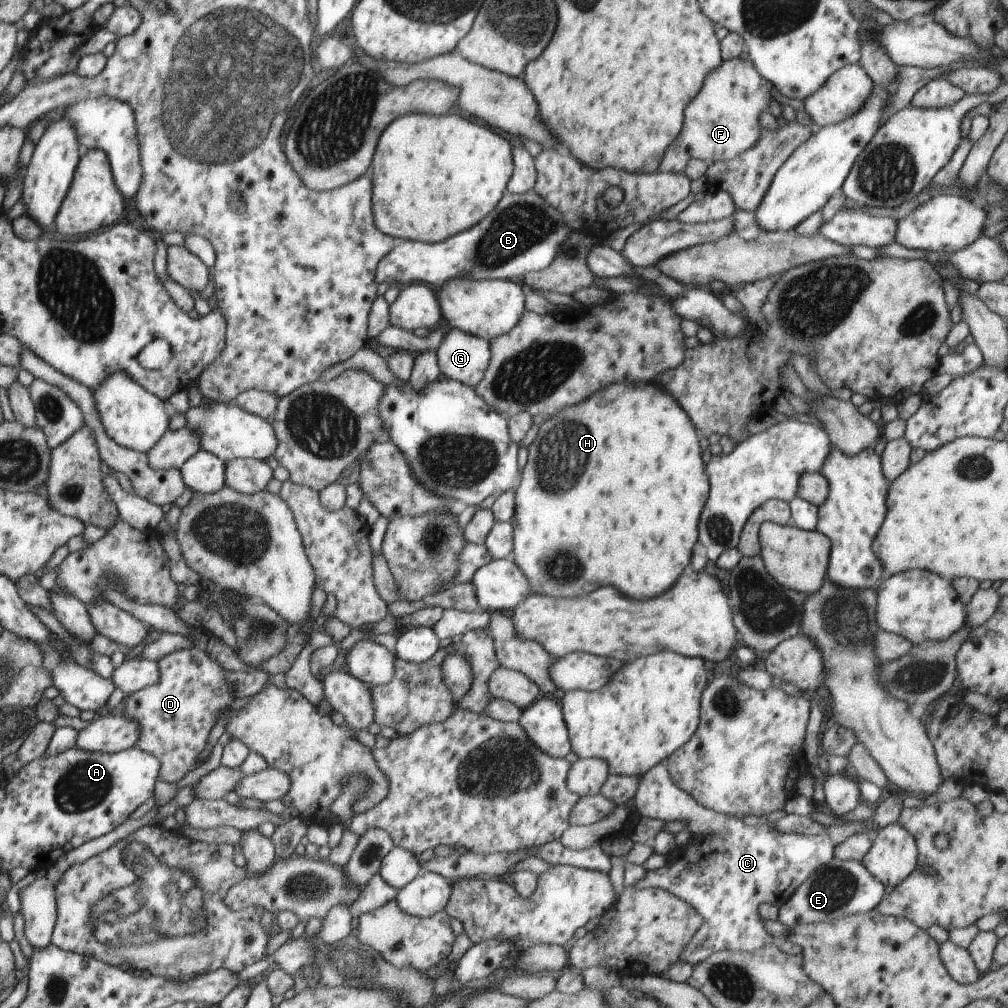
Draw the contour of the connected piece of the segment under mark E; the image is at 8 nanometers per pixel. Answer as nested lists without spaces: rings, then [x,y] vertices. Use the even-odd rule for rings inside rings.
[[[834,857],[826,866],[820,866],[796,892],[779,907],[778,918],[785,926],[816,924],[845,916],[864,914],[876,909],[885,896],[885,886],[874,878],[863,862],[840,860]]]

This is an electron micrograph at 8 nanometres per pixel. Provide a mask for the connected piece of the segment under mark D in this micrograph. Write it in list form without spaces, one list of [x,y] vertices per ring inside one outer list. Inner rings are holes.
[[[182,648],[164,658],[157,660],[160,668],[158,682],[142,688],[138,692],[127,695],[122,715],[136,720],[140,724],[140,740],[136,747],[150,752],[160,760],[159,780],[174,784],[180,782],[188,772],[192,772],[200,764],[200,754],[208,746],[208,732],[214,726],[220,712],[224,712],[226,704],[234,700],[230,686],[226,682],[226,672],[220,664],[216,664],[210,656],[206,656],[203,648]]]

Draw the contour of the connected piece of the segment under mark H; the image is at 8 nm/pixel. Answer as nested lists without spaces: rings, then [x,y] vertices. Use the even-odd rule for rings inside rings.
[[[614,382],[588,396],[584,402],[564,408],[564,412],[556,412],[554,418],[549,418],[539,425],[538,436],[528,448],[527,463],[522,470],[522,480],[515,490],[514,520],[512,520],[513,552],[512,559],[520,567],[530,584],[530,593],[553,596],[554,598],[584,596],[596,586],[618,586],[618,592],[632,600],[648,600],[660,596],[668,588],[676,584],[684,568],[690,564],[692,548],[698,540],[698,522],[704,510],[704,504],[709,494],[707,469],[702,461],[704,441],[697,428],[680,406],[676,398],[666,392],[655,382]],[[544,502],[548,510],[542,512]]]

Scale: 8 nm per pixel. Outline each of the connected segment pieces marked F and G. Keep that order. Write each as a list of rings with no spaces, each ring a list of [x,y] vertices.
[[[749,59],[722,60],[720,66],[708,74],[702,90],[684,110],[680,134],[668,146],[658,170],[682,174],[692,159],[708,164],[718,160],[730,161],[752,148],[760,138],[762,126],[759,117],[768,110],[774,98],[773,88],[774,84],[762,78]]]
[[[449,328],[444,342],[437,350],[440,372],[446,379],[455,380],[475,388],[488,368],[491,360],[489,340]]]

